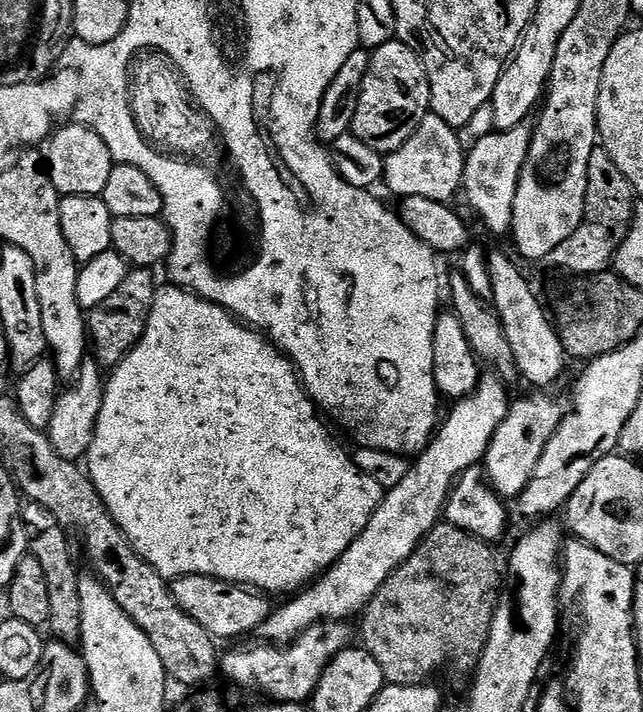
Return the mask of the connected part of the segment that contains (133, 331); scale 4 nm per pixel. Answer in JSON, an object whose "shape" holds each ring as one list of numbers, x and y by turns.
{"shape":[[132,268,126,282,122,282,122,286,118,286,118,290,114,290,114,294,102,302,102,306,87,313,90,352,101,369,111,370,119,366,142,338,158,287,158,280,152,275,154,272,151,268]]}

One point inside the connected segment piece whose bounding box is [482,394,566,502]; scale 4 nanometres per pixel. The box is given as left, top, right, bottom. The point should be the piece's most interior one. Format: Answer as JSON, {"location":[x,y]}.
{"location":[513,454]}

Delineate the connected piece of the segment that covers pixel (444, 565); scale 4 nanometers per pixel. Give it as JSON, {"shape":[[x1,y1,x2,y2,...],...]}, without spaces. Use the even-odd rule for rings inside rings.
{"shape":[[441,522,436,525,436,529,423,540,418,546,418,550,414,552,400,567,390,576,386,578,386,582,382,586,382,590,378,590,378,594,374,594,374,598,368,603,368,607,362,613,362,619,358,624,358,636,362,641,362,647,365,652,369,652,374,658,374,662,378,662,378,666,382,666,382,674,388,684,397,684,398,686,410,686,412,684,423,684,433,679,435,672,440,672,443,668,453,668,456,672,475,673,476,666,480,662,480,656,484,652,484,647,488,642,490,634,490,626,492,625,492,615,496,613,496,601,498,593,502,588,502,576,496,573,496,560,492,557,493,550,487,543,469,535,461,529,455,528,452,524]]}

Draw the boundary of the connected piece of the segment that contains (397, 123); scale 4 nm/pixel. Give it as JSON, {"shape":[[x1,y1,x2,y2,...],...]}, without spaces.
{"shape":[[393,39,386,42,386,46,378,46,371,49,369,55,369,68,366,70,366,76,362,79,361,90,358,94,358,106,354,113,351,135,356,136,370,146,370,150,387,154,398,150,418,130,422,118,430,115,432,107,432,95,430,94,430,82,424,69,424,64,420,60,419,54,410,50,403,42]]}

